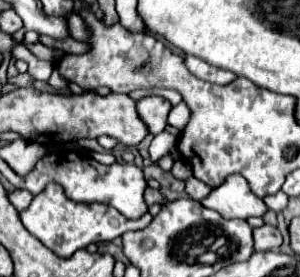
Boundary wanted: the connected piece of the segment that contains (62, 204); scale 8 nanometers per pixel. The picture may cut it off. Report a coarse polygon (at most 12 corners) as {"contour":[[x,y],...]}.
{"contour":[[50,183],[20,221],[56,255],[144,229],[110,205],[74,203]]}

